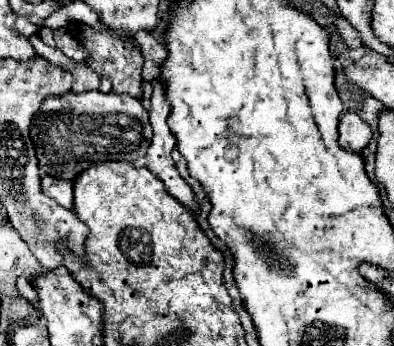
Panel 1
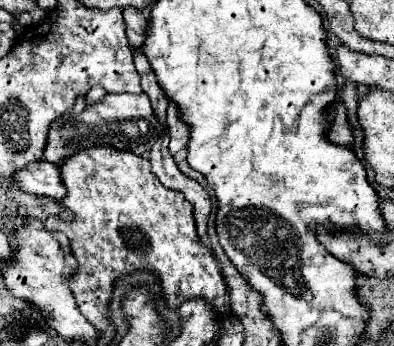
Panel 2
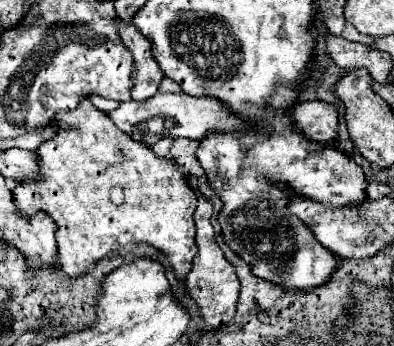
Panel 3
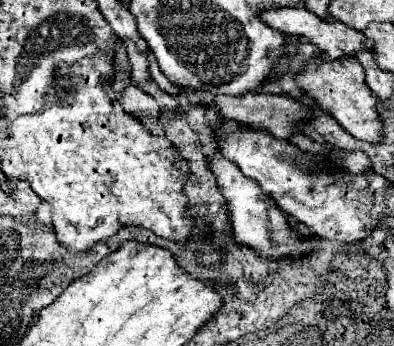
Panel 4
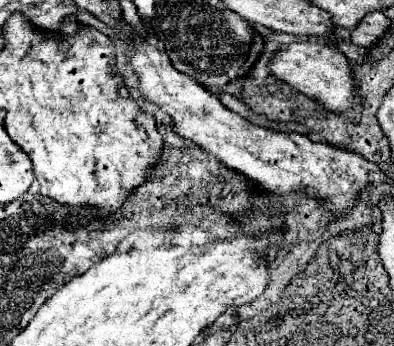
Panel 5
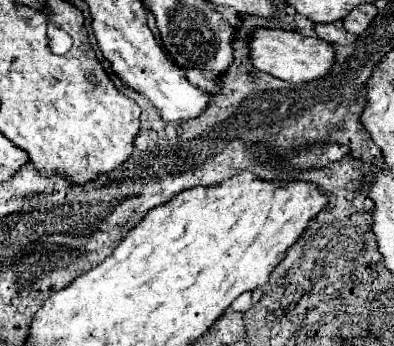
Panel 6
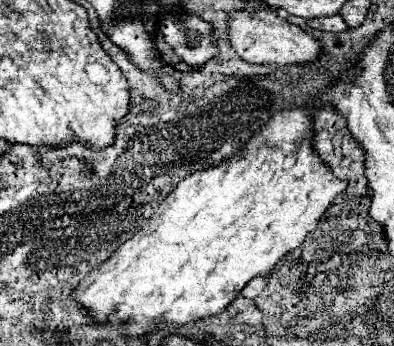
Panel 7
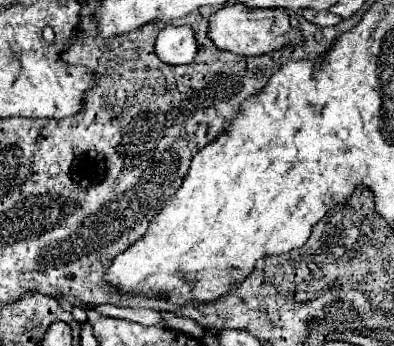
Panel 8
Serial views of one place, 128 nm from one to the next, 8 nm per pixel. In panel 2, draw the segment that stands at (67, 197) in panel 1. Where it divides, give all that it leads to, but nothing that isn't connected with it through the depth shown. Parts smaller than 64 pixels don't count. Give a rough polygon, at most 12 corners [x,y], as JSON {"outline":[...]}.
{"outline":[[46,160],[12,176],[26,194],[64,198],[60,172]]}

